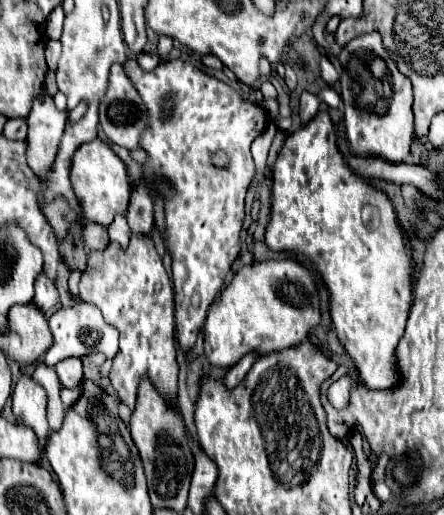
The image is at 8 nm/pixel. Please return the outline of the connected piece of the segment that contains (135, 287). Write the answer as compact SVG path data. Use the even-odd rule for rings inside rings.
M135 234L127 248L121 246L107 246L101 252L89 254L89 274L83 274L79 282L79 296L87 304L99 306L103 318L109 326L119 330L119 350L113 358L113 368L109 372L111 384L117 396L129 410L135 410L137 390L143 376L147 376L159 396L175 410L181 412L179 406L179 362L177 362L177 348L175 348L175 320L173 320L173 284L169 272L165 268L163 258L157 254L151 234Z

